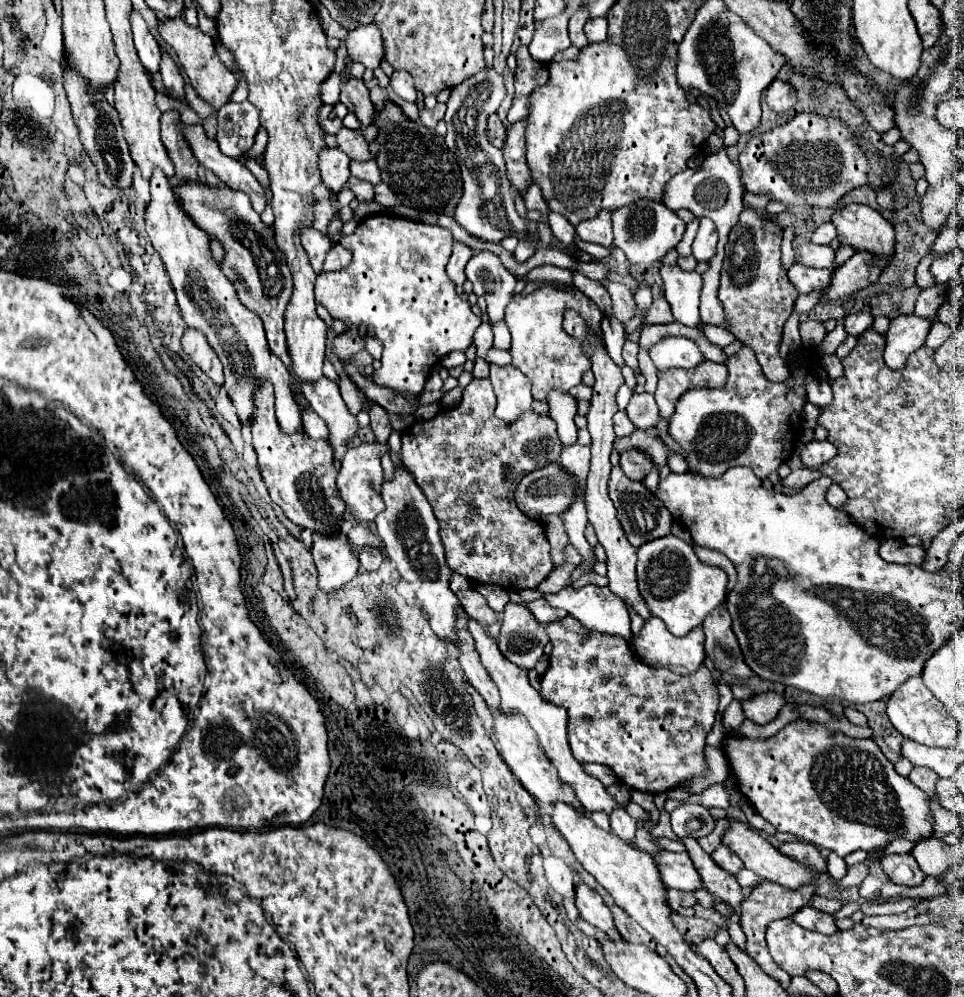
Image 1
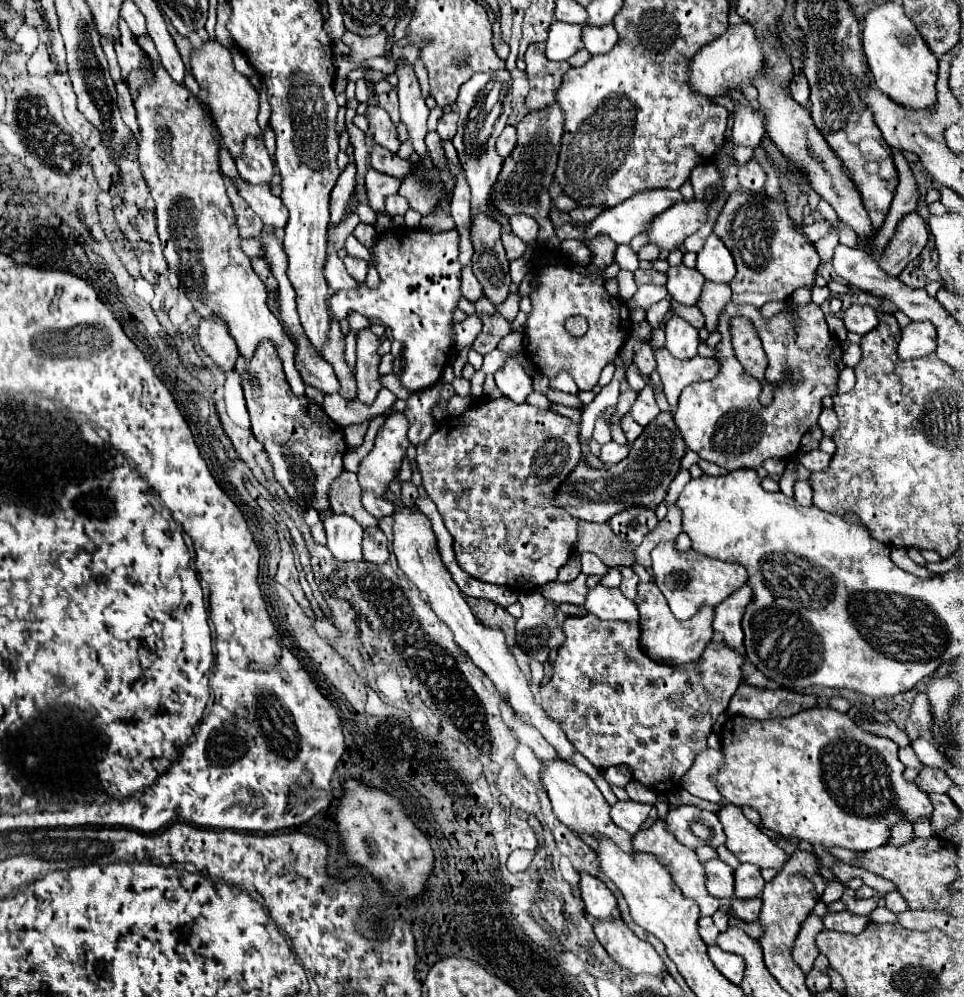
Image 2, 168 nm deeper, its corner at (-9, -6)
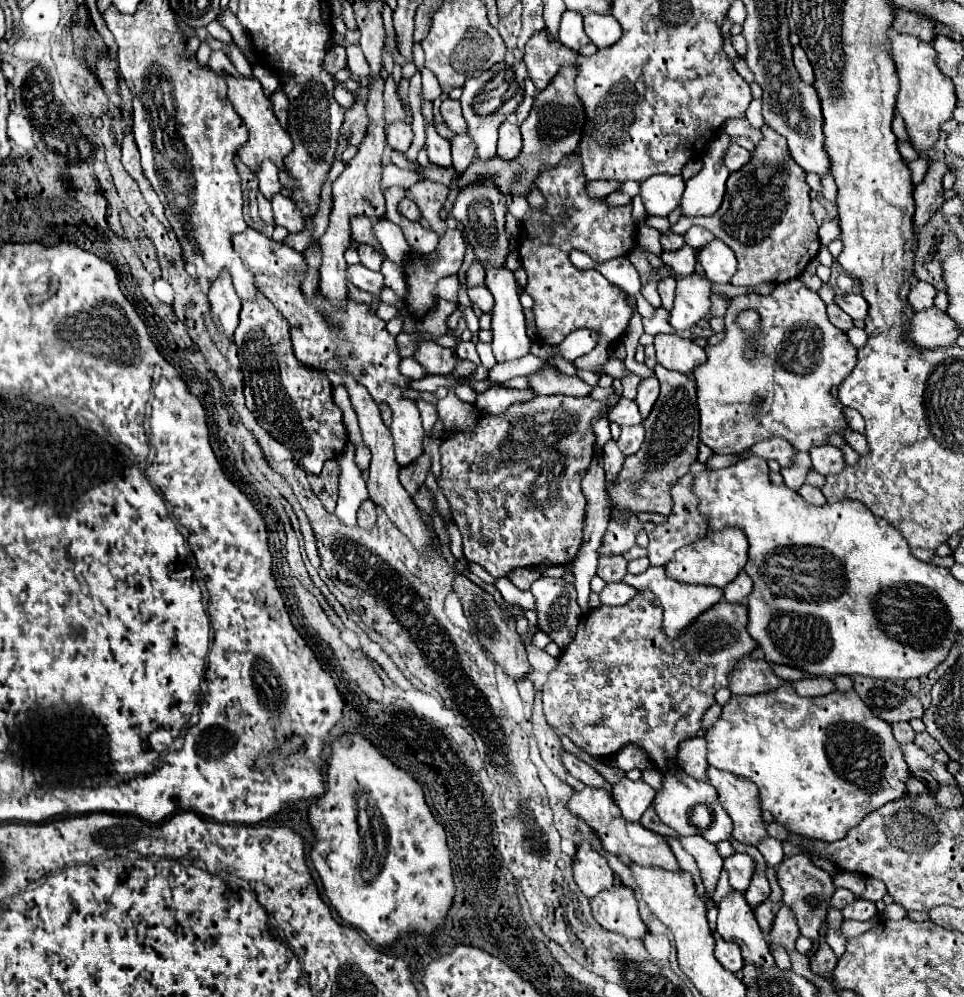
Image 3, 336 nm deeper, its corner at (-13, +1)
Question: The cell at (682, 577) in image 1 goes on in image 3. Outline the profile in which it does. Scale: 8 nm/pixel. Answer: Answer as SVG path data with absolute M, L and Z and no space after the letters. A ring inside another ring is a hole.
M723 528L721 532L707 532L701 540L687 544L675 552L675 558L667 564L667 572L677 582L689 584L713 584L725 588L747 564L747 536L741 528Z

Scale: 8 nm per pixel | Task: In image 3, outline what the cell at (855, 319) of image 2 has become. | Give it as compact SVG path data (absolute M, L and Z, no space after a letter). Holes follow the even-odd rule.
M837 294L835 304L841 310L845 310L851 318L861 318L861 320L867 316L867 308L869 308L869 304L861 294Z

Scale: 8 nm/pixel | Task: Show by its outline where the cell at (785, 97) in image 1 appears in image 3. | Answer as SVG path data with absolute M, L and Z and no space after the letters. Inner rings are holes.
M793 46L793 62L795 62L795 68L797 72L801 74L801 78L807 82L807 84L813 84L815 82L815 74L813 74L813 66L807 58L807 54L803 52L801 46Z

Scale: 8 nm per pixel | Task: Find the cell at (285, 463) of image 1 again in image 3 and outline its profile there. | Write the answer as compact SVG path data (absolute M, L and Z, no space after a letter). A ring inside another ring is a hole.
M257 290L257 300L243 302L241 314L239 314L239 326L235 330L235 344L239 350L239 360L241 360L241 370L245 376L245 400L247 408L255 412L257 422L279 442L283 442L297 464L301 464L307 472L319 474L325 460L337 458L347 444L347 430L341 420L341 410L333 402L333 386L329 378L315 368L305 368L295 356L293 356L293 346L289 340L289 322L273 308L269 298Z

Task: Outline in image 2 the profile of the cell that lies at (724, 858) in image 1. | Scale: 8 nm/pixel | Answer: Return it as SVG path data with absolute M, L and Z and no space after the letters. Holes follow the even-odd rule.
M741 863L735 869L735 895L739 899L749 899L749 897L757 897L763 891L763 877L761 877L761 869L757 865L751 863Z

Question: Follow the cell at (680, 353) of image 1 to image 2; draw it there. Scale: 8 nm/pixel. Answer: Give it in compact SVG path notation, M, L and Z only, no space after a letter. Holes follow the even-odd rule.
M671 317L665 325L665 349L679 361L697 357L697 347L701 339L693 325L681 317Z

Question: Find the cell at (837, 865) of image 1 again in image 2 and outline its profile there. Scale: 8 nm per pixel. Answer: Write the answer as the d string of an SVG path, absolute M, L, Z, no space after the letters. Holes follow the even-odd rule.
M833 879L833 881L829 881L829 883L827 883L827 889L823 891L821 899L823 899L825 903L839 901L839 899L841 899L841 895L843 895L843 889L845 889L845 883L841 883L839 879Z

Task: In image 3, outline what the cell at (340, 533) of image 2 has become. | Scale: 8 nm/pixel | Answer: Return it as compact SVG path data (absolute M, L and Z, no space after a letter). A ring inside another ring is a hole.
M347 442L337 462L339 462L339 500L335 514L341 518L343 524L357 526L357 510L361 502L369 498L369 494L363 480L363 472L355 462L355 446L351 442Z

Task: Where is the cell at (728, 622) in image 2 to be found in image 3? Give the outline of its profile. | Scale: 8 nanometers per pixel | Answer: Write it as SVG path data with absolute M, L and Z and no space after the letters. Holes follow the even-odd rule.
M741 572L741 574L737 574L737 580L731 580L725 586L725 590L723 590L725 592L725 600L729 600L729 602L743 602L745 604L751 588L753 588L751 578L745 572Z

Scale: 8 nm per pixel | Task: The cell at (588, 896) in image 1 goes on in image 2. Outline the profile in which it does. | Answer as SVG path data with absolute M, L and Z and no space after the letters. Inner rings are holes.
M583 873L579 881L579 889L581 889L583 903L585 903L585 911L589 913L591 919L613 919L615 917L617 903L615 903L613 893L605 887L603 881Z

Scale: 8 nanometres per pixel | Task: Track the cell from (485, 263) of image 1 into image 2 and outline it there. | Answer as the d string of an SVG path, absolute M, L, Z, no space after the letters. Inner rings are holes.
M479 215L471 225L471 241L475 247L471 265L473 273L483 287L483 295L497 307L509 297L509 261L501 245L501 225L493 219Z

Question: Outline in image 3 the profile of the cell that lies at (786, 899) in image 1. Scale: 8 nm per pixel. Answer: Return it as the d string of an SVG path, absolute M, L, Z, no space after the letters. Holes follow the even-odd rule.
M799 852L791 858L785 858L779 864L777 880L779 880L779 886L783 888L783 904L787 904L795 912L801 934L805 938L809 938L811 942L817 942L819 940L819 930L821 930L821 926L827 918L829 900L835 892L835 884L833 884L831 874L825 872L823 868L815 866L805 852Z

